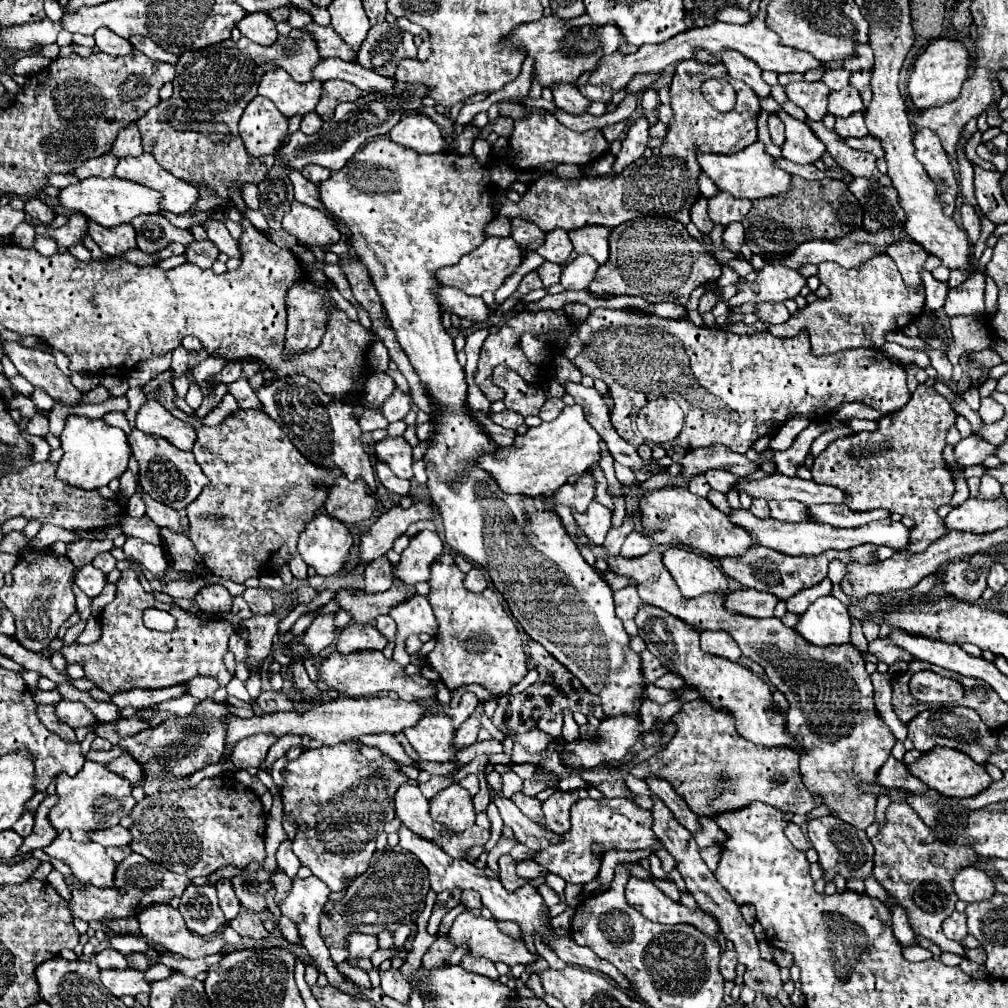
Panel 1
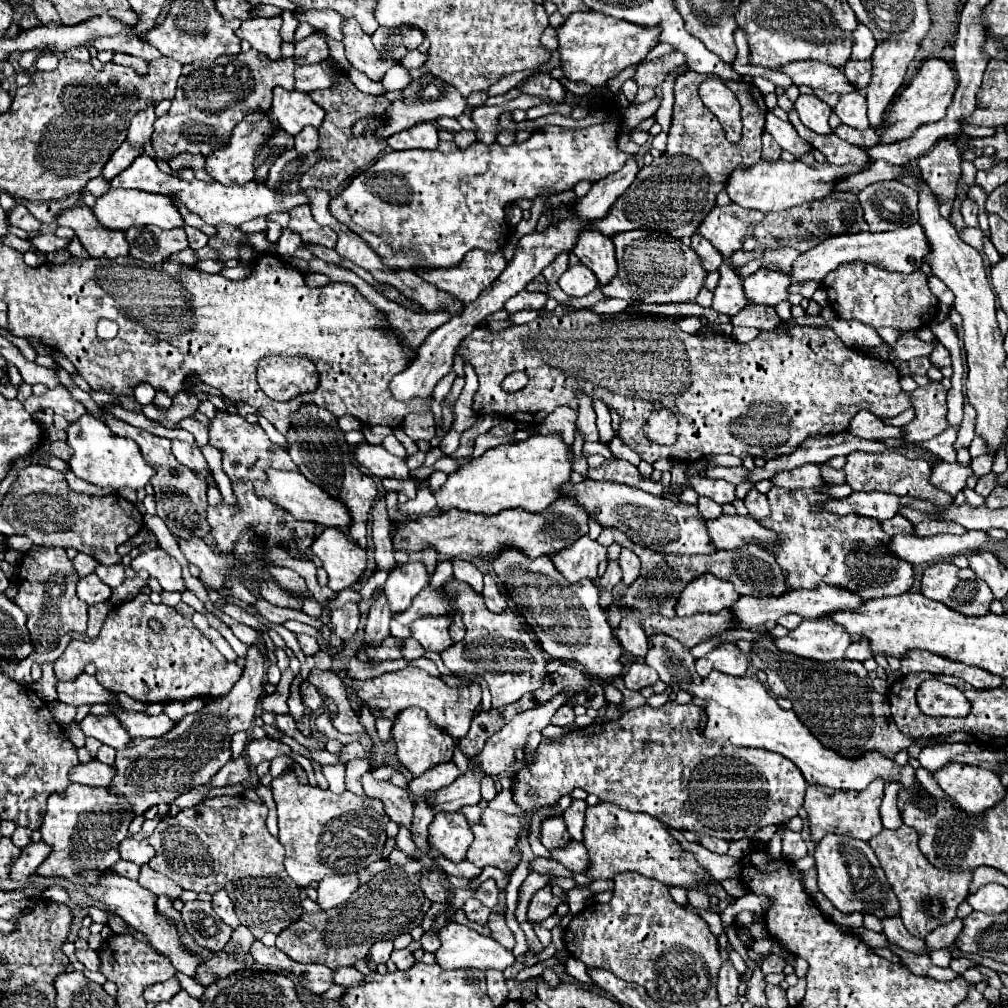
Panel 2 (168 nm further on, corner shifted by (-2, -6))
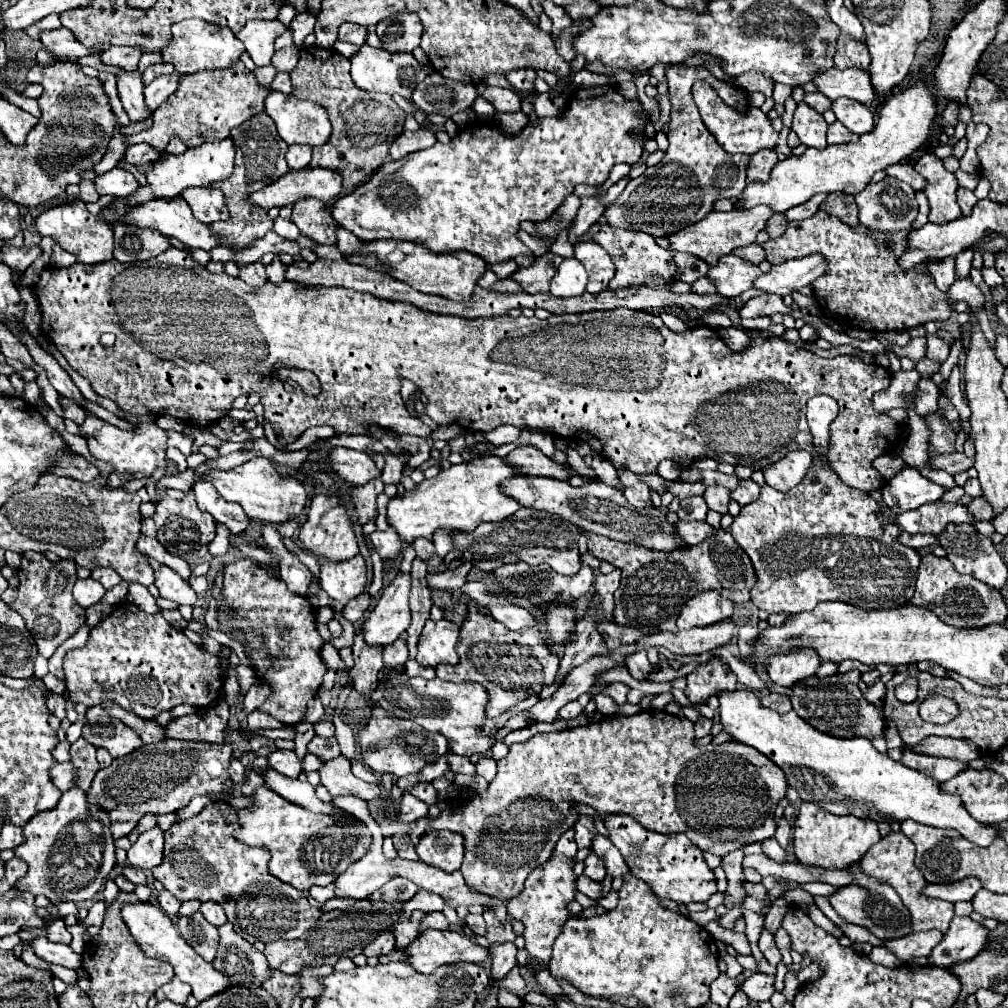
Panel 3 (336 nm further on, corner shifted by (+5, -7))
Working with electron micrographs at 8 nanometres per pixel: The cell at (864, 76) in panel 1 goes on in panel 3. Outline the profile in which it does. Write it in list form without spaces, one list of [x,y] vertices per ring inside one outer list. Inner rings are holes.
[[[840,33],[838,49],[836,49],[836,55],[834,55],[834,65],[838,69],[848,69],[848,67],[868,69],[870,53],[868,53],[866,43],[854,39],[848,33]]]

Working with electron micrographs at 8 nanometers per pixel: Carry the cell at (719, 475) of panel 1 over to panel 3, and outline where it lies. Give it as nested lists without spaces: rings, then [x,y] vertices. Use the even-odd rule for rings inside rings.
[[[714,485],[714,487],[706,487],[704,499],[706,499],[706,503],[708,503],[708,507],[710,507],[712,511],[718,511],[720,515],[726,515],[726,513],[728,513],[730,491],[728,491],[726,487],[720,487],[720,485]]]

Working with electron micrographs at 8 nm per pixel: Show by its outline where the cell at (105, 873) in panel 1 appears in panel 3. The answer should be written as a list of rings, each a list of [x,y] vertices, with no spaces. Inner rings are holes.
[[[134,903],[128,907],[122,907],[122,917],[128,925],[128,929],[132,931],[132,937],[136,939],[136,943],[142,947],[142,951],[150,957],[168,961],[174,967],[174,973],[178,979],[182,979],[184,983],[188,983],[192,987],[192,995],[198,1001],[210,999],[212,995],[218,995],[222,991],[226,991],[228,987],[232,987],[232,983],[214,969],[212,963],[206,963],[184,939],[182,935],[176,931],[176,925],[170,921],[170,917],[152,903]]]

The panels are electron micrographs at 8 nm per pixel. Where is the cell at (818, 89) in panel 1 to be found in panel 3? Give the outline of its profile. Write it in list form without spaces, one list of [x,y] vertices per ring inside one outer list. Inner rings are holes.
[[[800,103],[796,107],[792,131],[800,137],[802,145],[814,147],[814,149],[826,147],[828,145],[826,143],[826,129],[828,129],[828,123],[824,121],[824,117],[818,111],[808,107],[806,103]]]

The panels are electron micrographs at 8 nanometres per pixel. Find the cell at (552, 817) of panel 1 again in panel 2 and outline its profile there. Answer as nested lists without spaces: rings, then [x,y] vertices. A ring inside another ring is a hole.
[[[573,800],[571,806],[563,812],[563,820],[567,826],[567,832],[573,840],[581,842],[581,830],[583,830],[583,816],[585,816],[587,802],[585,800]]]

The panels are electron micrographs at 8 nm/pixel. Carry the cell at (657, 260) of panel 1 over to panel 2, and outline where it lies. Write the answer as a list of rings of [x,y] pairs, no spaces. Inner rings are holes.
[[[629,230],[613,236],[617,250],[617,274],[609,284],[599,286],[607,298],[639,300],[651,304],[667,302],[695,302],[697,292],[703,288],[707,272],[701,266],[701,258],[667,232],[653,230]]]

